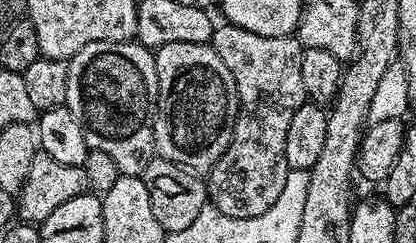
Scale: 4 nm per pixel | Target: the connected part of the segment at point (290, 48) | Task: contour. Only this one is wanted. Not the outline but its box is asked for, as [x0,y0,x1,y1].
[205,22,306,220]

